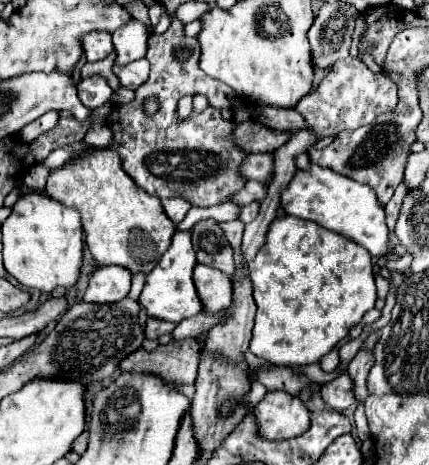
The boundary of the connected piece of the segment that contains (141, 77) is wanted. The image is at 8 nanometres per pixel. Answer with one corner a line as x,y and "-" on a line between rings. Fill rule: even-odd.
142,58
138,62
126,64
126,66
114,66
112,72
116,74
121,86
126,86
130,90
136,90
140,84
144,84
148,80
148,60

